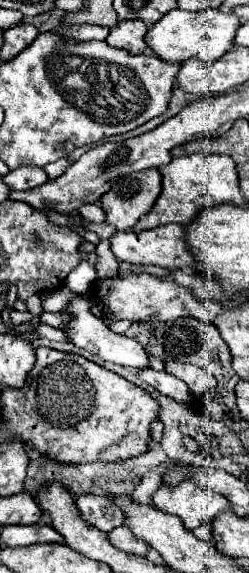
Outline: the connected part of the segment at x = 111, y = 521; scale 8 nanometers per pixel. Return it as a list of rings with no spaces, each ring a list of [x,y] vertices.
[[[80,494],[76,500],[76,508],[78,508],[80,518],[86,524],[90,524],[102,532],[110,532],[126,522],[124,510],[108,496]]]

